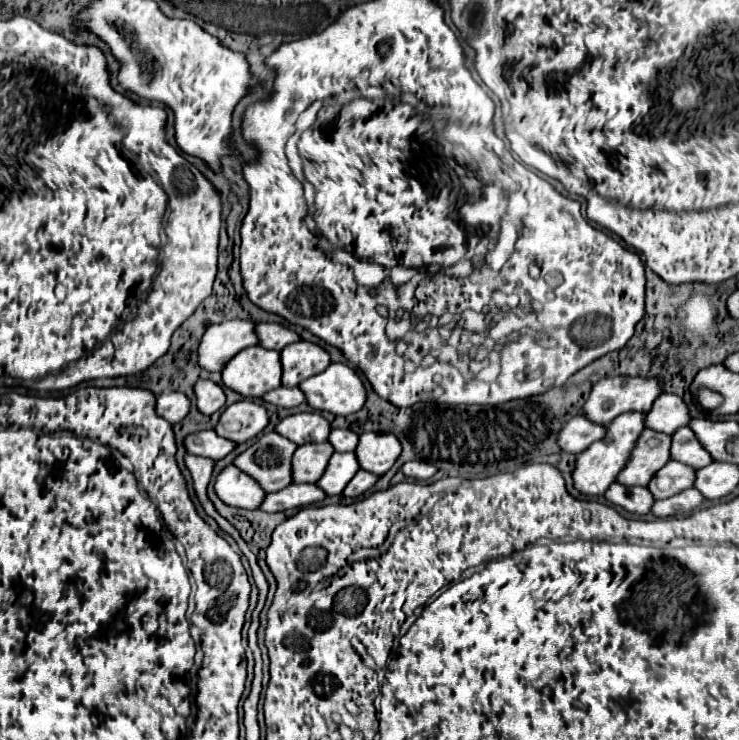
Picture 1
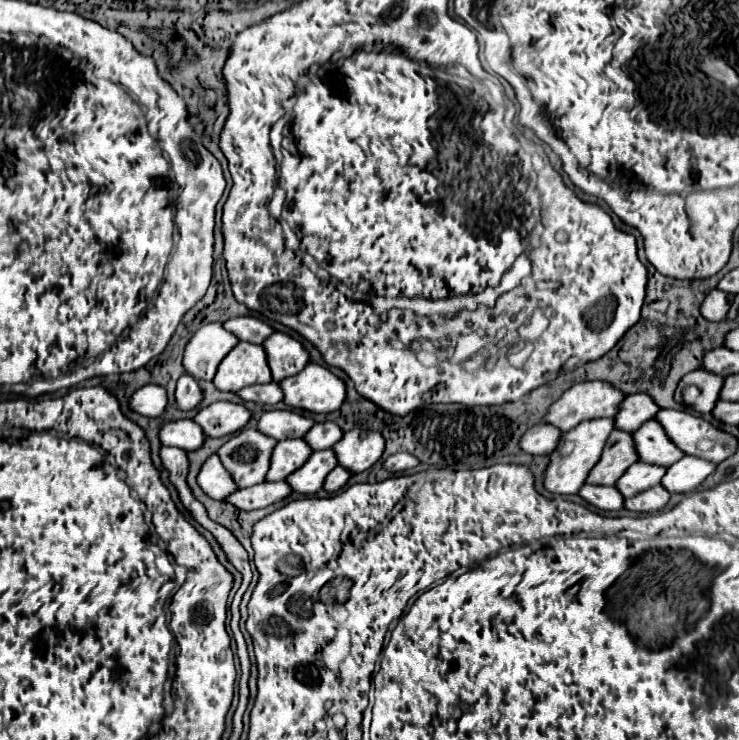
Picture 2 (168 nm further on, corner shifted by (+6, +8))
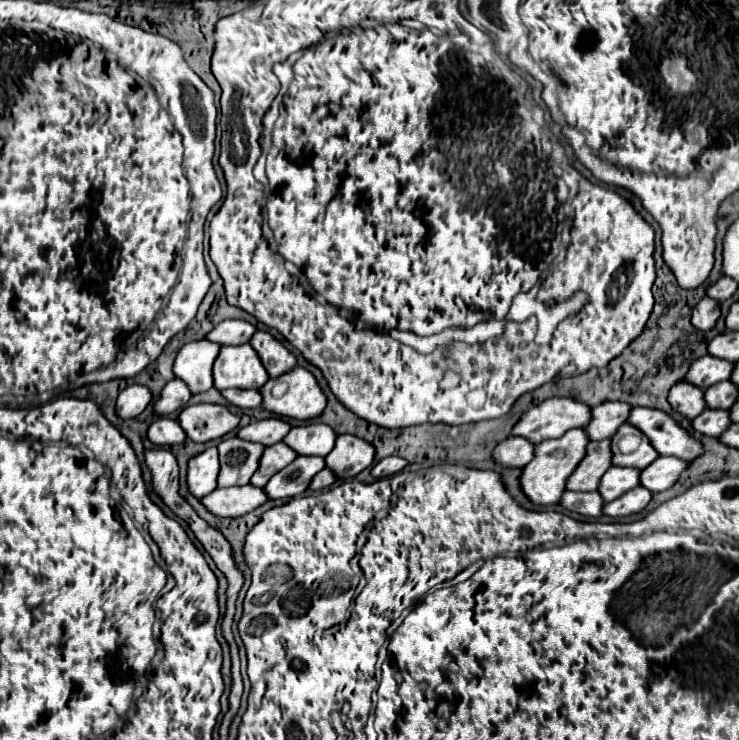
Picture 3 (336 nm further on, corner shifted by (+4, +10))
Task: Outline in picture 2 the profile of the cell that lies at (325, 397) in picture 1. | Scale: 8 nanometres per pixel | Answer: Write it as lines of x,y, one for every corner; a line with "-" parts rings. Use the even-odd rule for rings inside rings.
309,362
299,374
281,380
285,404
309,412
335,412
345,400
345,382
325,366

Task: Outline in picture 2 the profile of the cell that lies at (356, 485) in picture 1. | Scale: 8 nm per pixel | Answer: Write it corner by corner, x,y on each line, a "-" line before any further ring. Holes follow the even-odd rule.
339,466
339,468
335,468
335,472
331,472
331,476
327,476
327,484
323,486
327,492
337,492
337,490
341,490
347,482
349,482
349,478
351,478
353,474
347,470
347,468
343,468
343,466

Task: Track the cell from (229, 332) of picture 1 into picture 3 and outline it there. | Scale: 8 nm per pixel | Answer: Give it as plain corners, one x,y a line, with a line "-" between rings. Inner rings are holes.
197,340
185,344
173,364
175,378
183,380
191,394
201,394
207,392
213,386
213,376
211,368
213,362
219,354
219,344
209,342
209,340

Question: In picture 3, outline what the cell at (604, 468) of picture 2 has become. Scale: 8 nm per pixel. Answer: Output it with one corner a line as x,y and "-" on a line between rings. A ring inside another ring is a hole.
609,440
589,442
585,458
579,462
575,472
567,478
565,488
573,492
593,492
599,486
601,476
609,470

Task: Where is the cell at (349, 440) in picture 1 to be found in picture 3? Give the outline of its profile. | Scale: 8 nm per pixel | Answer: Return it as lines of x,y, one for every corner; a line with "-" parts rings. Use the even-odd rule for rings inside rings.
305,424
291,428
289,434
283,438
283,442
295,450
299,456
321,456
325,458
335,444
335,434
325,424

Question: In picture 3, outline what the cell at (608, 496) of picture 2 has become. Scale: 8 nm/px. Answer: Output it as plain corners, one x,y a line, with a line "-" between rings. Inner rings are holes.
569,490
563,492
559,504
567,508
569,512
577,512
581,516
589,518
599,518
603,514
603,500
597,492
581,492
581,494
571,494

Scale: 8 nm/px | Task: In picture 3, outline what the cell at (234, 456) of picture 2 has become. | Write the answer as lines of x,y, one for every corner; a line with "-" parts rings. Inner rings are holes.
233,436
223,440
217,448
221,464
217,488
249,484
253,472
257,470
263,446
257,446
255,442
241,442
241,438

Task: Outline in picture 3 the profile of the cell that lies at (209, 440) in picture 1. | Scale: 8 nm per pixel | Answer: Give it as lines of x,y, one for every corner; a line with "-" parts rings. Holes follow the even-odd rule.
157,418
147,430
147,438
155,446
171,446
171,444
181,444
185,440
185,432
181,430
179,422
175,422
175,420

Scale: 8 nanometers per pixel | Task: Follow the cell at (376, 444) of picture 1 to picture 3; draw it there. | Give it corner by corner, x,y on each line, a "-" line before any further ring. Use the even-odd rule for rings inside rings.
349,434
337,436
335,448
325,456
325,466
339,478
349,480
363,472
373,462
375,450
361,438
353,438

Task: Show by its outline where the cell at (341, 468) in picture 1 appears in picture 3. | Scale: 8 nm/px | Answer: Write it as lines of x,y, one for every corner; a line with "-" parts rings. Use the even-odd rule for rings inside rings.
299,456
267,482
265,494
269,500
295,498
295,496
307,492
311,478
323,468
325,468
323,458

